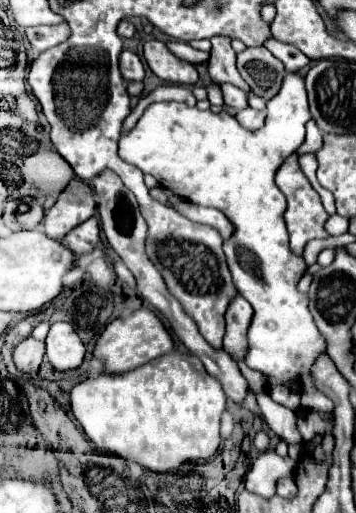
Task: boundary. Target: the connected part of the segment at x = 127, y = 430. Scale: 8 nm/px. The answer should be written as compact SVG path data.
M179 349L161 355L133 371L121 375L101 373L95 379L77 383L71 389L71 413L83 427L85 435L105 453L117 455L125 461L135 461L151 471L165 473L177 469L185 461L199 461L211 457L219 449L219 419L225 409L225 393L217 379L213 379L203 363Z

